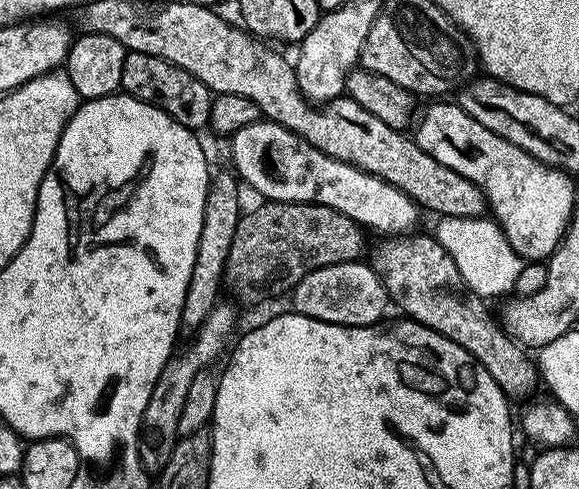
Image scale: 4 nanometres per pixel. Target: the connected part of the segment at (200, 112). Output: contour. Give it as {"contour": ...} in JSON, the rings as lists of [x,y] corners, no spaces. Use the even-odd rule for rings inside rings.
{"contour":[[[130,51],[122,61],[122,81],[120,82],[123,94],[132,95],[143,103],[154,105],[162,109],[178,125],[186,125],[190,130],[199,132],[200,127],[209,126],[208,118],[212,108],[213,92],[208,90],[198,77],[194,77],[186,69],[174,65],[165,59],[150,57],[150,53]]]}

